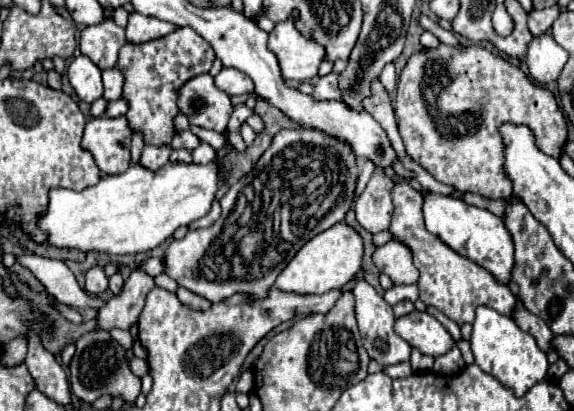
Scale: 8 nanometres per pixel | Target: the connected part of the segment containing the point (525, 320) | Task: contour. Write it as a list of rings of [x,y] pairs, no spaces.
[[[518,303],[516,311],[514,311],[514,321],[516,321],[516,325],[518,325],[522,331],[530,333],[530,335],[536,339],[536,343],[538,343],[538,347],[540,347],[542,351],[548,353],[548,351],[552,349],[552,339],[554,339],[554,335],[552,335],[552,331],[550,331],[550,327],[548,327],[540,317],[532,315],[522,303]]]

